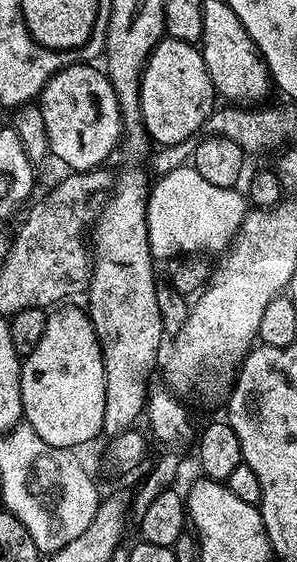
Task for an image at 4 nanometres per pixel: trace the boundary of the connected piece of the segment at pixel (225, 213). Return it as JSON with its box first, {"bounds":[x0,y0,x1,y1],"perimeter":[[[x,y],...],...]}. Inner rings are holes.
{"bounds":[148,166,246,261],"perimeter":[[[195,166],[175,168],[172,172],[163,173],[160,180],[151,185],[148,194],[148,241],[153,257],[157,261],[168,260],[179,252],[196,252],[192,254],[204,254],[200,252],[216,252],[220,254],[227,249],[240,231],[246,215],[246,200],[243,195],[239,196],[236,188],[223,188],[214,186],[214,182],[206,182],[202,174],[198,174]]]}

